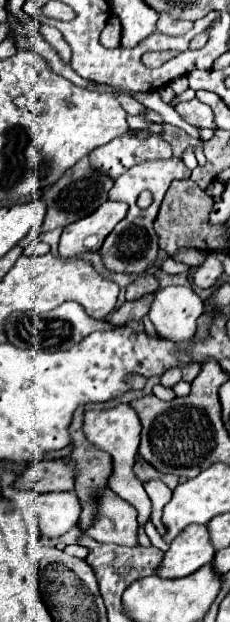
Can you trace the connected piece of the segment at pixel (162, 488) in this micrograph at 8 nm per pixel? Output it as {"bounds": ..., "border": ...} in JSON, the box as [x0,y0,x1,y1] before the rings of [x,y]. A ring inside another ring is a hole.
{"bounds":[143,480,171,536],"border":[[[161,480],[145,482],[143,486],[145,486],[145,492],[149,494],[149,498],[151,498],[151,502],[153,502],[151,520],[153,520],[153,524],[157,526],[159,534],[163,536],[163,534],[165,534],[165,528],[163,528],[163,524],[161,524],[161,510],[163,510],[163,506],[171,500],[171,488],[165,486]]]}

